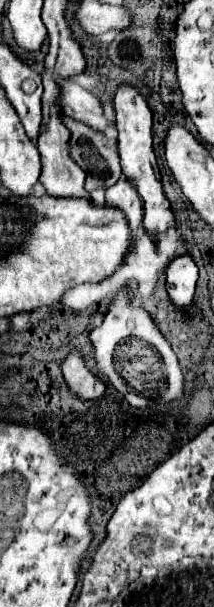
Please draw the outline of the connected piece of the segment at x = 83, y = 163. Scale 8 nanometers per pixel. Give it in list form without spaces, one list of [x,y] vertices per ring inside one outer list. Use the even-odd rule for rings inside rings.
[[[61,115],[61,121],[71,131],[69,155],[87,173],[87,191],[91,193],[117,183],[121,167],[115,139],[109,139],[105,133],[65,115]]]

